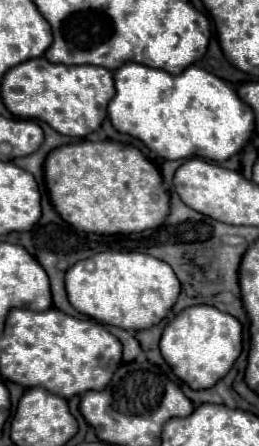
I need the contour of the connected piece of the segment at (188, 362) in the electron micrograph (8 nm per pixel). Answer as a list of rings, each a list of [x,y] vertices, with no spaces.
[[[193,305],[183,309],[165,327],[159,349],[173,373],[191,389],[209,389],[229,373],[241,353],[241,323],[211,305]]]

